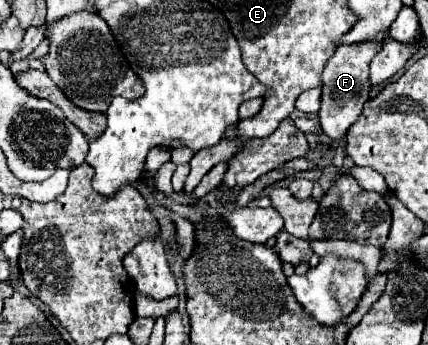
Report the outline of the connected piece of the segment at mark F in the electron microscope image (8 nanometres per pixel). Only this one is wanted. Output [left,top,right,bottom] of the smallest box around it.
[318,41,382,139]

